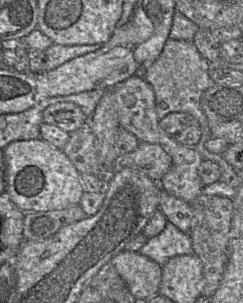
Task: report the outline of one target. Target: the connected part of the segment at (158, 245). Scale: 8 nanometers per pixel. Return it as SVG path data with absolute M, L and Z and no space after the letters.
M167 222L160 234L149 238L138 252L160 266L166 264L174 256L195 254L190 235L170 222Z

